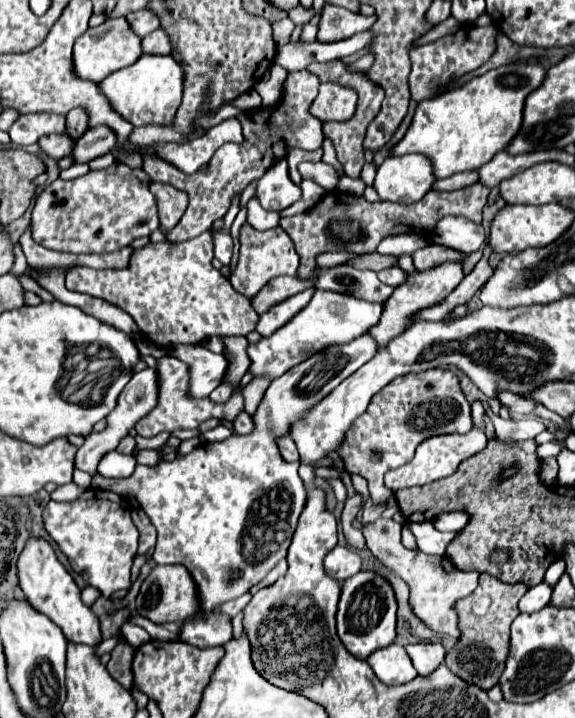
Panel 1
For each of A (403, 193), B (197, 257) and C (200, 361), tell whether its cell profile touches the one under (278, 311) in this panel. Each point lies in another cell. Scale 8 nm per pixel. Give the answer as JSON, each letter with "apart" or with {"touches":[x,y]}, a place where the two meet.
{"A":"apart","B":{"touches":[256,322]},"C":"apart"}

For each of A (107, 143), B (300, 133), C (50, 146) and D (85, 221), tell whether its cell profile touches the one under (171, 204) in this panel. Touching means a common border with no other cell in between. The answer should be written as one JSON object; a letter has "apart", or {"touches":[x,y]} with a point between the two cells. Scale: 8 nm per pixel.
{"A":"apart","B":{"touches":[182,191]},"C":"apart","D":{"touches":[156,204]}}

